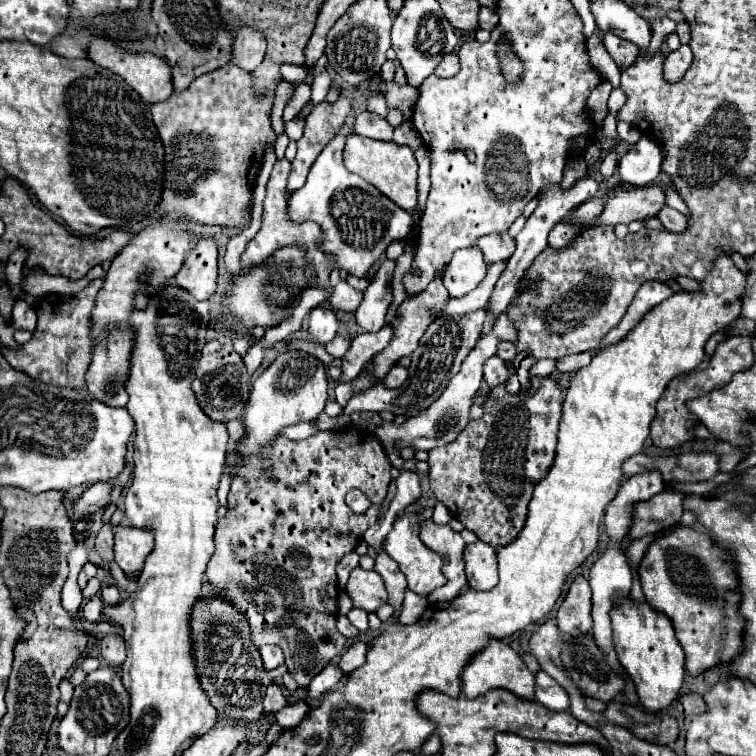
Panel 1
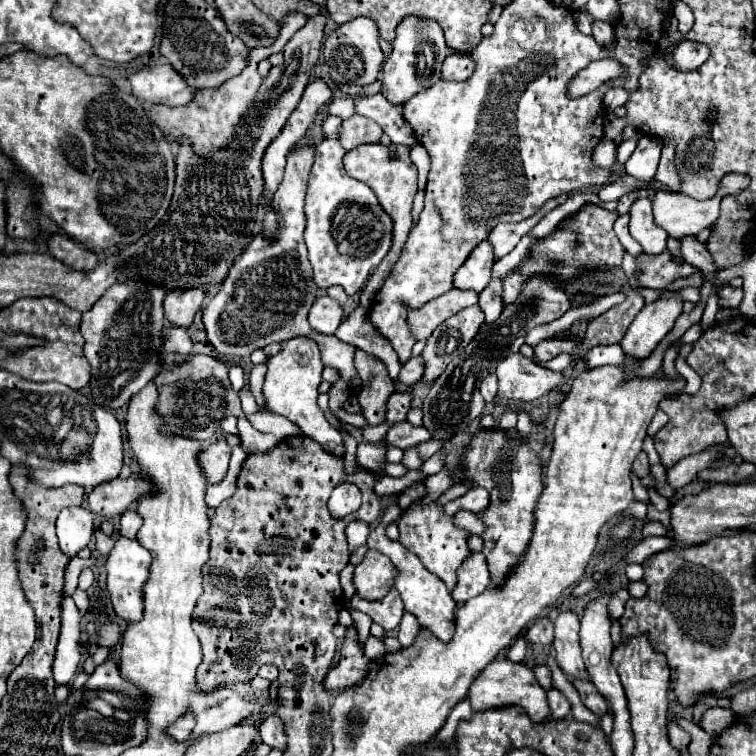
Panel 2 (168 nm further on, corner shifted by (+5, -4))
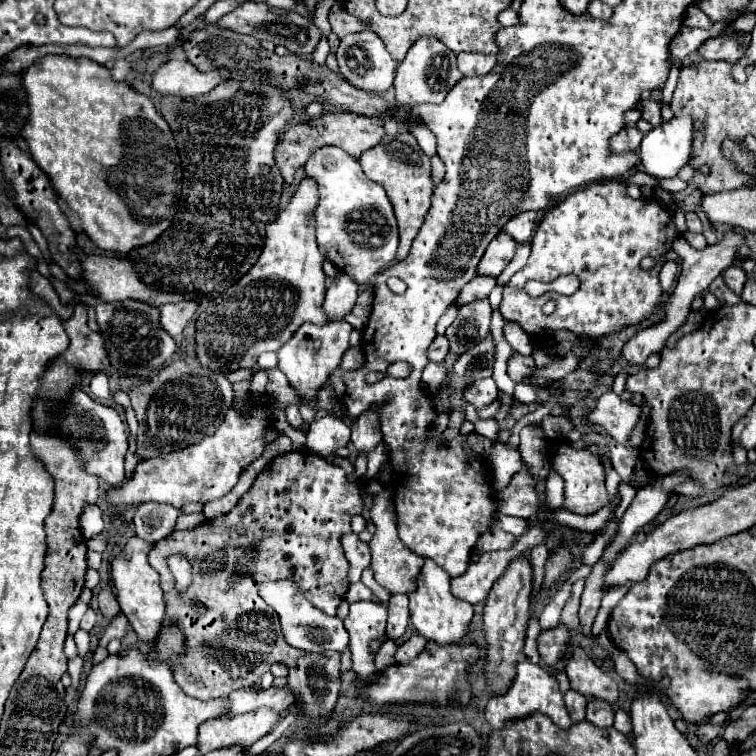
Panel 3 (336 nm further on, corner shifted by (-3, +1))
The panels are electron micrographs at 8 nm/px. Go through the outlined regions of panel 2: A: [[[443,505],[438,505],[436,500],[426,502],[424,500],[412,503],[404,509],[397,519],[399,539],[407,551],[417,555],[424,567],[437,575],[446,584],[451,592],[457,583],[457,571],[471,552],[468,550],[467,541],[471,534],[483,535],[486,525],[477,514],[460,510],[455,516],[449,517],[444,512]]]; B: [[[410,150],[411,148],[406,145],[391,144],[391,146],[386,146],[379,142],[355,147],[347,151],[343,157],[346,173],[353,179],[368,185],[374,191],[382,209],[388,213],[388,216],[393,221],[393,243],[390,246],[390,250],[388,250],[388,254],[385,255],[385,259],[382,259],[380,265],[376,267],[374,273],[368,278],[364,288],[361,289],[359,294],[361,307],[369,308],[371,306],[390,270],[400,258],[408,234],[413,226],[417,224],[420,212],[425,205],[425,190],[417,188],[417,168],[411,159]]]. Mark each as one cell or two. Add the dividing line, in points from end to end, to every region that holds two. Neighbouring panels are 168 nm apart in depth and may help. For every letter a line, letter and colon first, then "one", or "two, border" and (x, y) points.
A: two, border (454, 516), (453, 520), (456, 525), (472, 532)
B: two, border (418, 189), (412, 200), (411, 215), (414, 224)

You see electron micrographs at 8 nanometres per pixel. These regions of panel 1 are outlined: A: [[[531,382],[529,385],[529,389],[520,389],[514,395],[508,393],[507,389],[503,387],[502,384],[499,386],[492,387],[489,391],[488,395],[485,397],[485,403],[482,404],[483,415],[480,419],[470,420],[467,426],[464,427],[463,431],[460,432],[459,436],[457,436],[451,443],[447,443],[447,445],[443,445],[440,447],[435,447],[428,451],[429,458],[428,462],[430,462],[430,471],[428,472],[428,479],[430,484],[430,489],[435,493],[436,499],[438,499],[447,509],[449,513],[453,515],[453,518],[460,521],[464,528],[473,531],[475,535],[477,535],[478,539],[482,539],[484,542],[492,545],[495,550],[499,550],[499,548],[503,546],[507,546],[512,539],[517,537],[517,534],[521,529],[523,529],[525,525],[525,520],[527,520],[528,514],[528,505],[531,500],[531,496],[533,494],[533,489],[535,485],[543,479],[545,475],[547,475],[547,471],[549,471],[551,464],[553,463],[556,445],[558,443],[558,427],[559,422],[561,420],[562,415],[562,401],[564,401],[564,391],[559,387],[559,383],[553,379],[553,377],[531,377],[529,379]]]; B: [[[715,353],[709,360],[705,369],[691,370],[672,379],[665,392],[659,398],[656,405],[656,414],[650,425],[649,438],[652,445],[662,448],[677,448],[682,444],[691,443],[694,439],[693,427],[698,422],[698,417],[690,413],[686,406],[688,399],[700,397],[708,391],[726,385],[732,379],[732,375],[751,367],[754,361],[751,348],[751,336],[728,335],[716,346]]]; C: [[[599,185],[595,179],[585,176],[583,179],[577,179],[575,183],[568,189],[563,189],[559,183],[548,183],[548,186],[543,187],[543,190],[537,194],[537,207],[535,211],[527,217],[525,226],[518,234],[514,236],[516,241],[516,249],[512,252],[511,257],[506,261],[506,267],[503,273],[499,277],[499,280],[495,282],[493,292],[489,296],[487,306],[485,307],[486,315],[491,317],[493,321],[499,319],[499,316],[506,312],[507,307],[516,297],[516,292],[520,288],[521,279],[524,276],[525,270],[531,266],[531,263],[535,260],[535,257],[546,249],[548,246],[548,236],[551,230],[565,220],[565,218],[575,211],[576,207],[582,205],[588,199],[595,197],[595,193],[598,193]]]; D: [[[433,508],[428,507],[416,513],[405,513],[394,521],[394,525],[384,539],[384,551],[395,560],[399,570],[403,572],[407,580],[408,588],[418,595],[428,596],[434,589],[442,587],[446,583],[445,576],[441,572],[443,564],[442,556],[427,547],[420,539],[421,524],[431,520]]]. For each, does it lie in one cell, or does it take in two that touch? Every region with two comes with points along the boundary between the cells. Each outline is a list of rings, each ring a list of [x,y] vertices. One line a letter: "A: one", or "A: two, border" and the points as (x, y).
A: one
B: one
C: one
D: one

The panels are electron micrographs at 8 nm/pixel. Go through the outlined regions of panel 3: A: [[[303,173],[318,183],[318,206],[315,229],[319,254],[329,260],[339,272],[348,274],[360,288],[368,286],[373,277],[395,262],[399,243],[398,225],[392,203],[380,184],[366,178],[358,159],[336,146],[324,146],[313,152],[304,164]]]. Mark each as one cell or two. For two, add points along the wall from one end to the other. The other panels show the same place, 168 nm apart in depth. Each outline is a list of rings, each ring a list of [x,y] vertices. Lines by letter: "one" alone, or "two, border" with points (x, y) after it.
A: one

